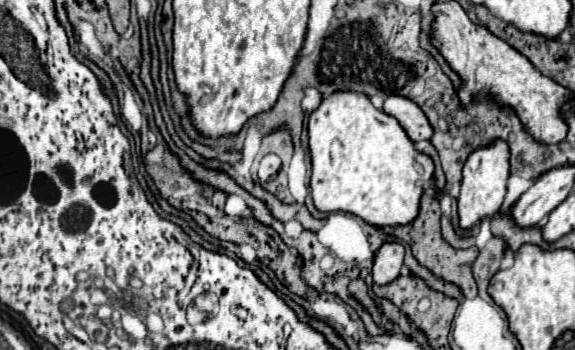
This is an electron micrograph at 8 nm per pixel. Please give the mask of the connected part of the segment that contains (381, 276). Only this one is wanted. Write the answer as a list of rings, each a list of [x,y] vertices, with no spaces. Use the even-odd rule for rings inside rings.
[[[396,241],[384,243],[374,255],[374,283],[386,285],[400,275],[404,263],[404,247]]]

